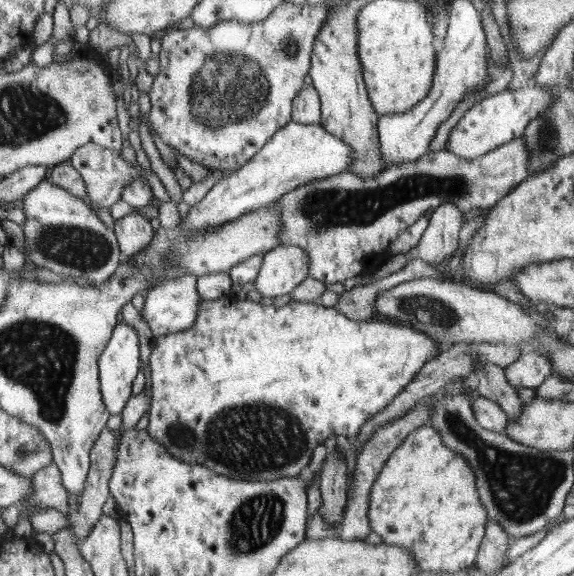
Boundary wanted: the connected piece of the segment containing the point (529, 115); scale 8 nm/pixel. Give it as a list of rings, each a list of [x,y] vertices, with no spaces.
[[[534,83],[520,88],[517,92],[509,89],[497,92],[494,96],[487,97],[475,104],[463,114],[463,117],[449,133],[446,150],[465,160],[473,160],[486,155],[487,152],[501,147],[502,144],[519,139],[526,134],[526,128],[530,126],[531,119],[543,114],[543,111],[547,111],[547,107],[551,107],[553,103],[555,103],[553,90],[536,86]]]

